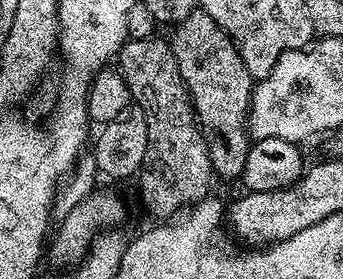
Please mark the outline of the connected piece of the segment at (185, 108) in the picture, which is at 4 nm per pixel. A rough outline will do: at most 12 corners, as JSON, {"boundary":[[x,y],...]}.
{"boundary":[[167,40],[125,41],[119,68],[148,117],[144,205],[171,219],[214,170]]}

